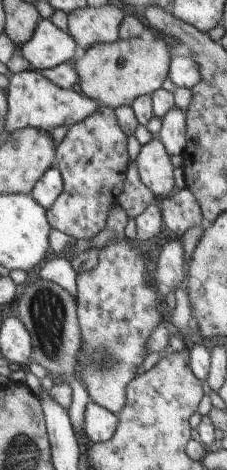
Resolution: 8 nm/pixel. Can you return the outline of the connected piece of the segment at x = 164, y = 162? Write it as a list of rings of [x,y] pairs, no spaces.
[[[156,135],[147,144],[140,145],[134,158],[138,178],[156,200],[168,197],[179,186],[179,172],[172,167],[164,144]]]

